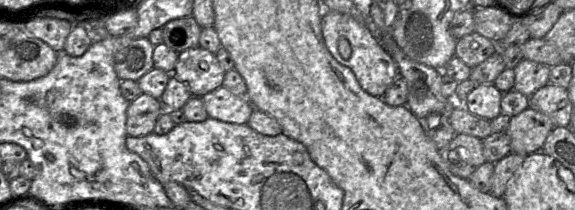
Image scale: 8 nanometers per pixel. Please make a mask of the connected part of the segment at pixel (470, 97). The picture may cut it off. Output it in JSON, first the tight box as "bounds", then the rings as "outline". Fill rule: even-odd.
{"bounds":[464,83,502,121],"outline":[[[494,83],[480,84],[467,95],[464,106],[470,113],[491,121],[501,114],[502,95]]]}

